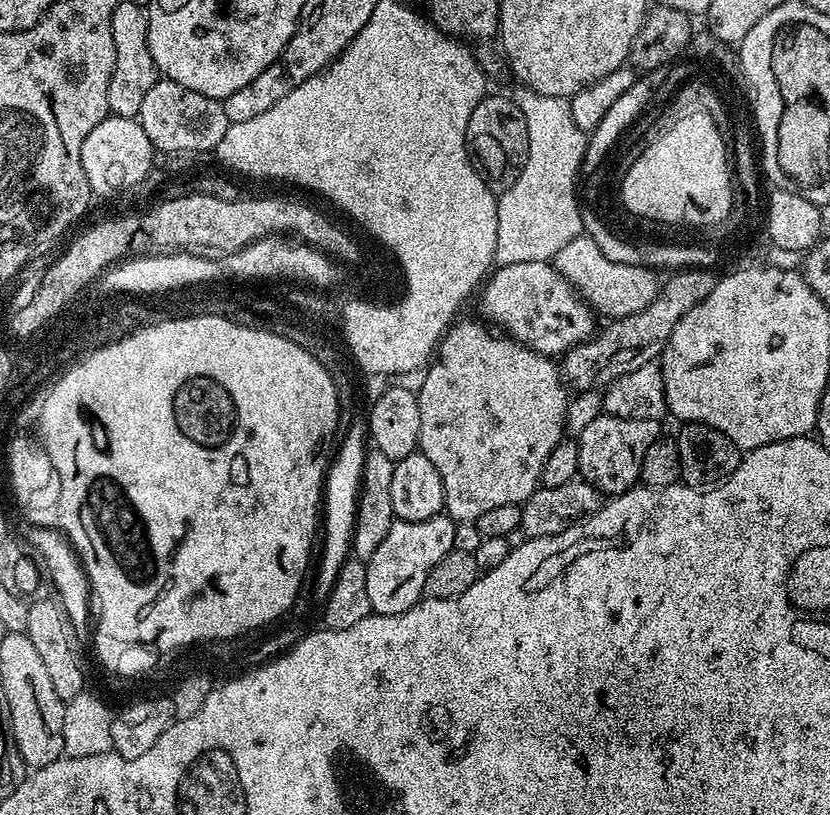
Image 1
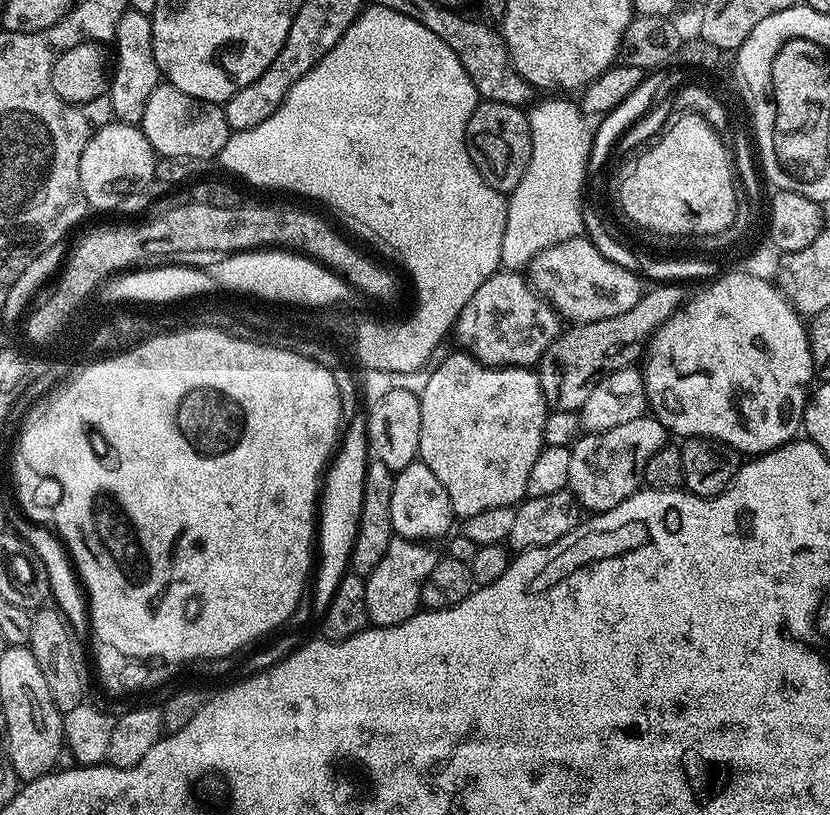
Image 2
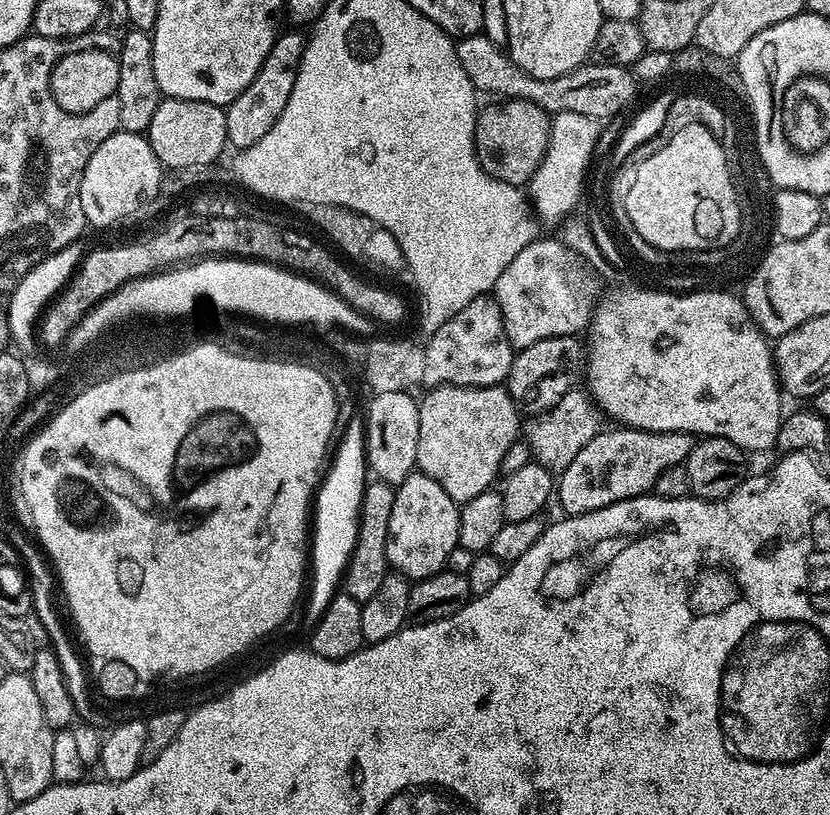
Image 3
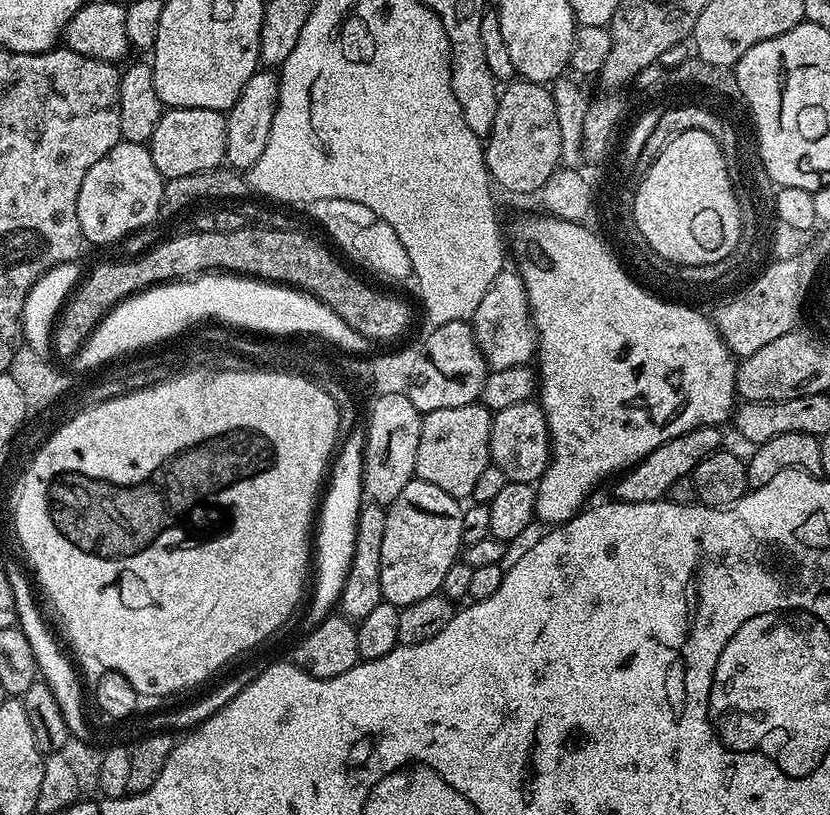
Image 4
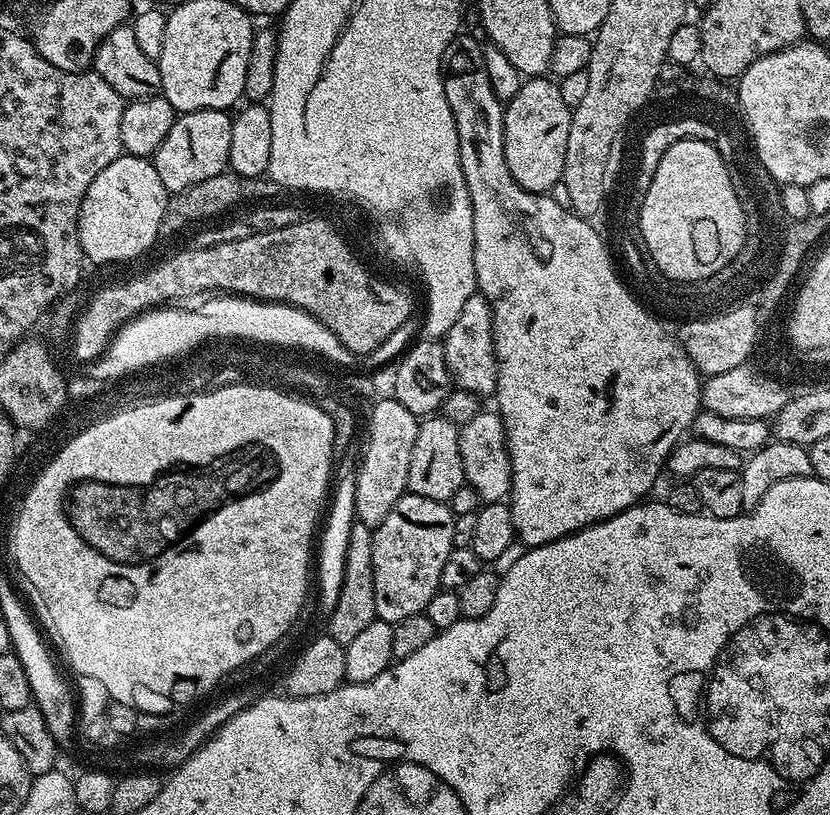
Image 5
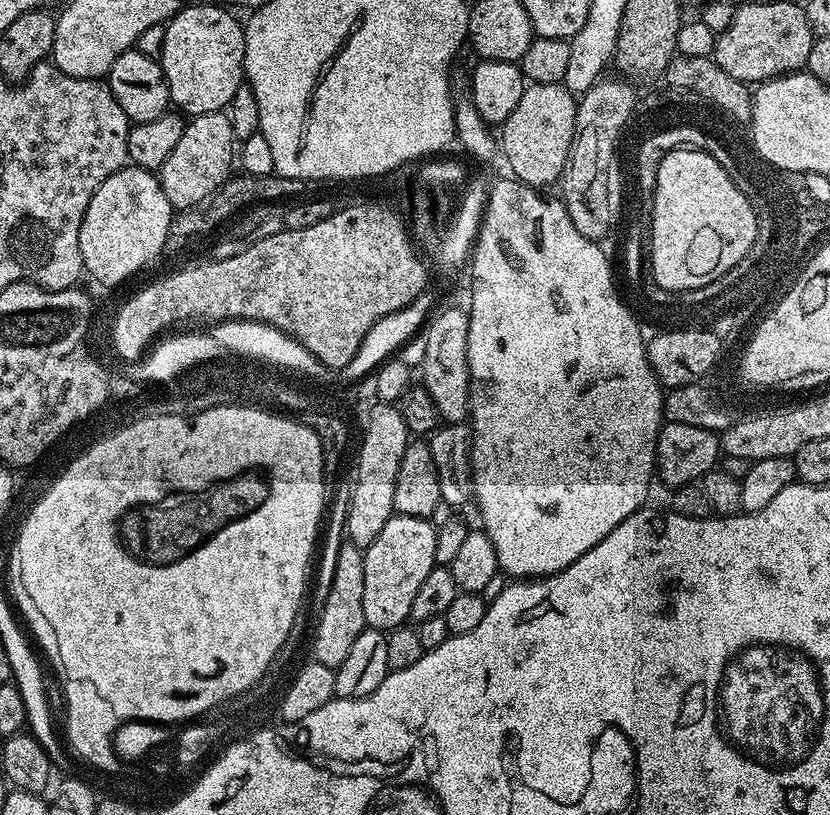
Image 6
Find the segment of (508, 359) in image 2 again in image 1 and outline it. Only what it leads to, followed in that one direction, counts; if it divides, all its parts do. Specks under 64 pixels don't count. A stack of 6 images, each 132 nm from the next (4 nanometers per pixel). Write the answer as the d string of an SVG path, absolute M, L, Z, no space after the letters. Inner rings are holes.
M546 260L499 265L487 277L479 296L479 315L489 325L549 358L568 352L574 345L588 339L598 328L597 317L580 299L580 293Z

